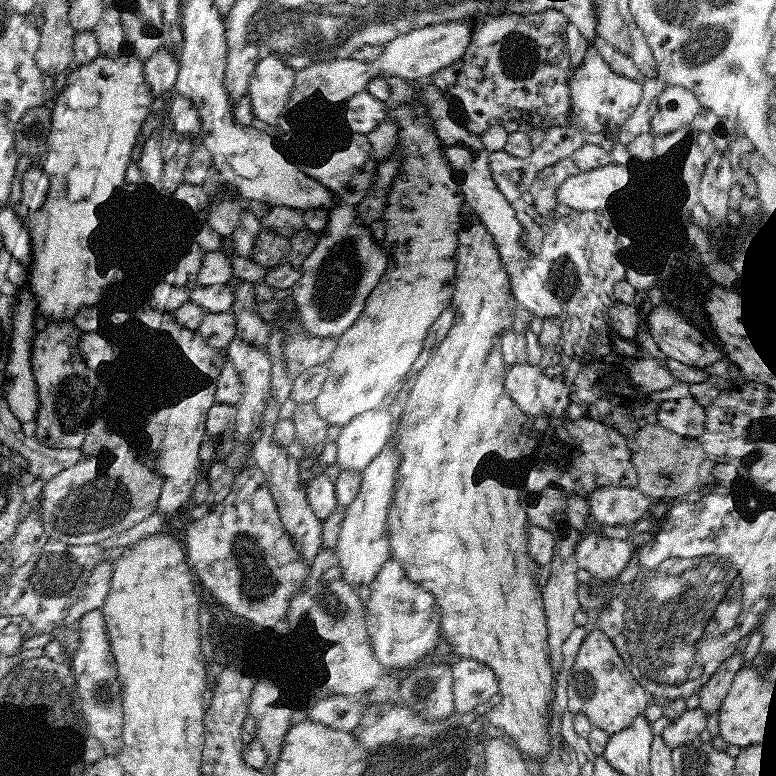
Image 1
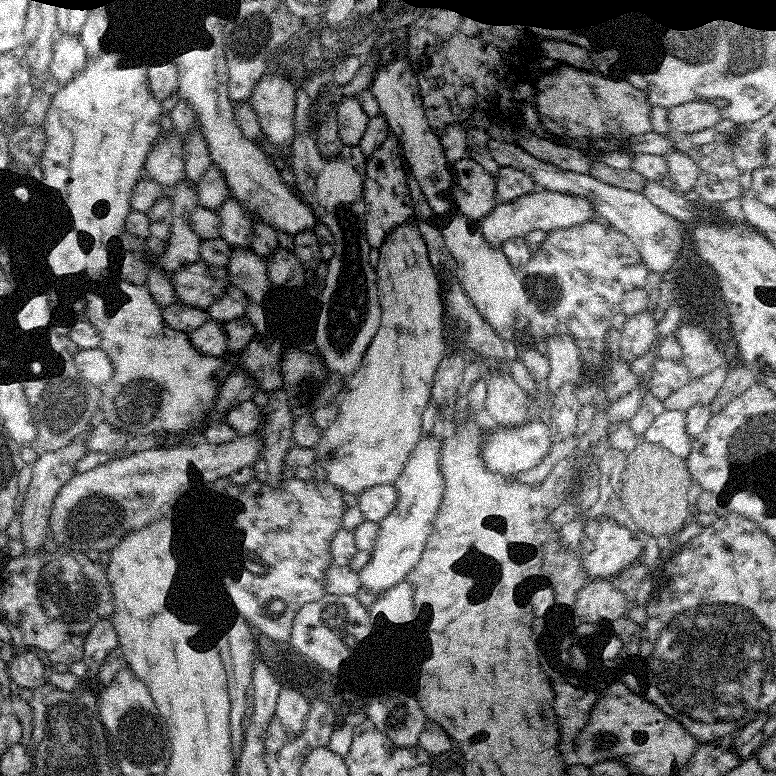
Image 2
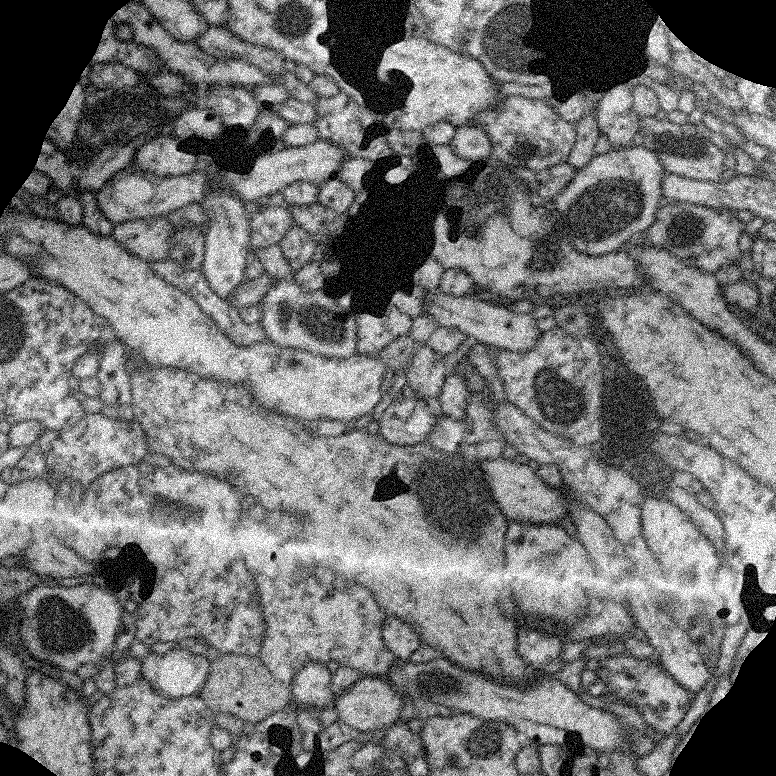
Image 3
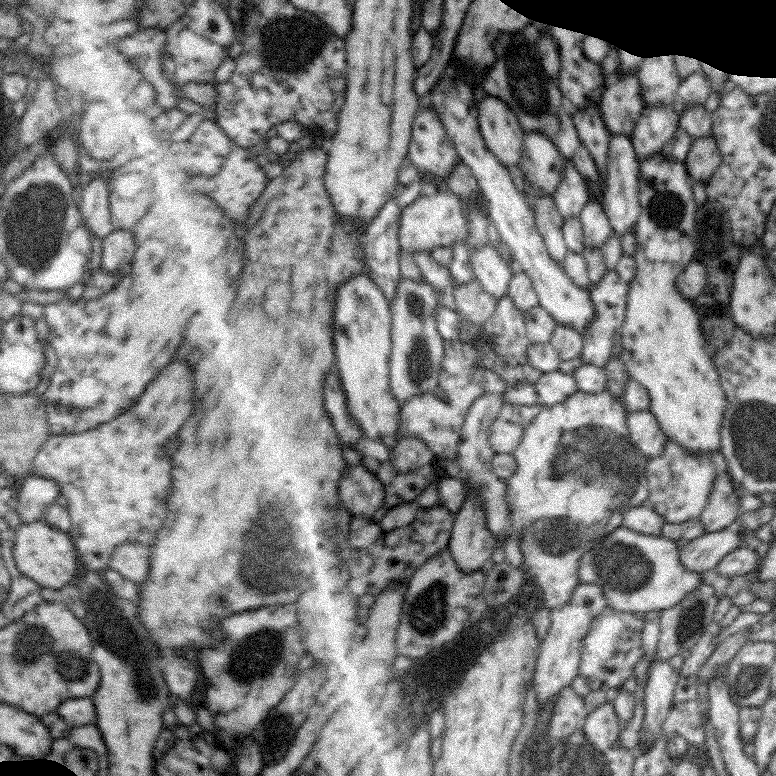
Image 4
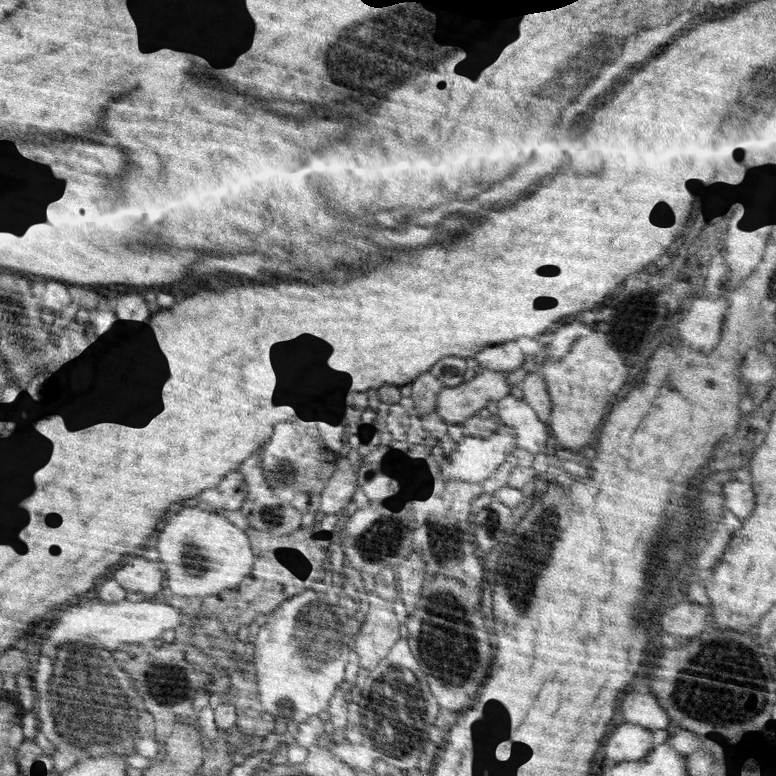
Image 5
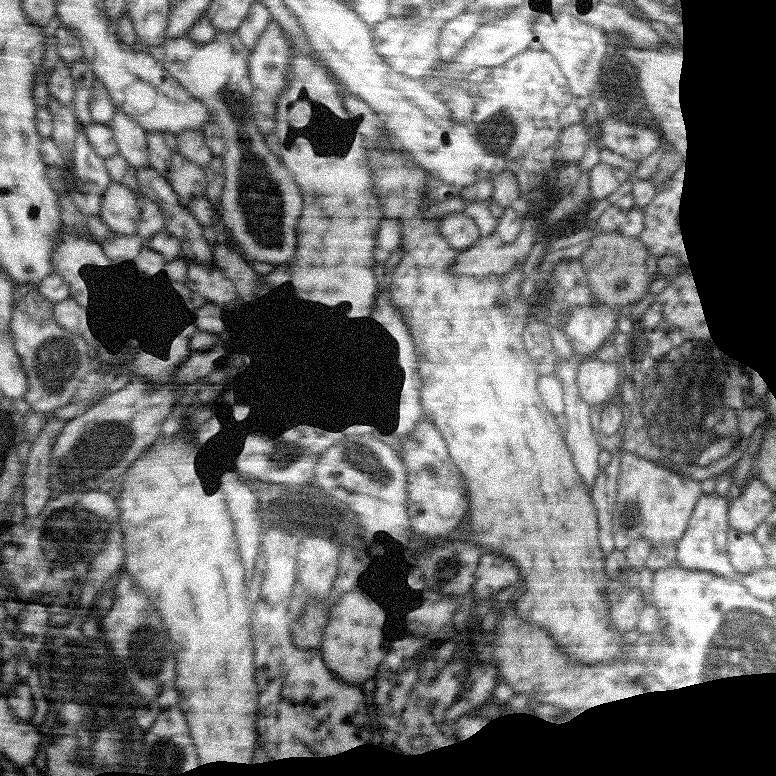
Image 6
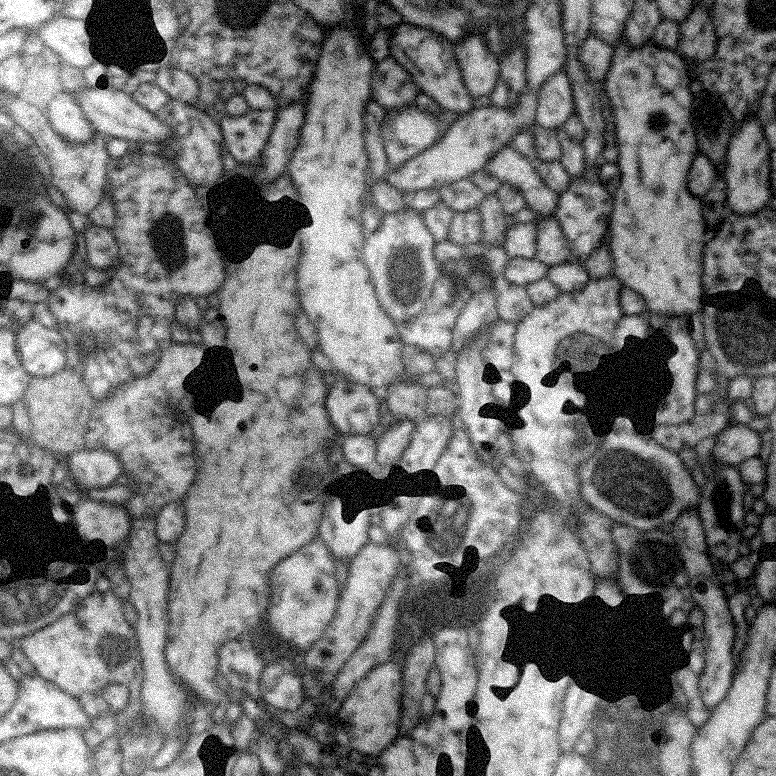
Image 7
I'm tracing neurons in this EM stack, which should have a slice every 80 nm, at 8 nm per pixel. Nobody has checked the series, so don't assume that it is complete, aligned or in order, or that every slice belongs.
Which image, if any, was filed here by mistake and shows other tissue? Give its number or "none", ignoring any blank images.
5

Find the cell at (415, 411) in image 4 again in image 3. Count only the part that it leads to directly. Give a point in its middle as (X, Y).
(379, 323)

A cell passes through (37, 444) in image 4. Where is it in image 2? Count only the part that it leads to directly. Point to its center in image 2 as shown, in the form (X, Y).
(657, 490)

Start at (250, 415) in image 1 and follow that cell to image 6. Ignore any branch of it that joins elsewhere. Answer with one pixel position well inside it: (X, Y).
(218, 289)

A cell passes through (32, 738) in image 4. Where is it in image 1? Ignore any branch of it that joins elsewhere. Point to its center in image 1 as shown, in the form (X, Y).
(631, 754)

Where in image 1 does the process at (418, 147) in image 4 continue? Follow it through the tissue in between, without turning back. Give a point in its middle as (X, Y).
(359, 116)

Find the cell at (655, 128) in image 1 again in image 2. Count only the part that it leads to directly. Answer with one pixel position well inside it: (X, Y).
(695, 118)

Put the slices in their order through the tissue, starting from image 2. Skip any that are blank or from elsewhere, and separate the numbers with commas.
2, 6, 1, 7, 3, 4

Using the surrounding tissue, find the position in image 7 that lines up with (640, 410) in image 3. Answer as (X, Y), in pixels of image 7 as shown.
(475, 610)

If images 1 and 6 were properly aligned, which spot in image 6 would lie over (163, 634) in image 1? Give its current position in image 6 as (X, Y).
(194, 547)

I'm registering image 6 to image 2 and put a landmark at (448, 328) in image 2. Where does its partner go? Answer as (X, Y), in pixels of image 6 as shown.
(386, 185)

